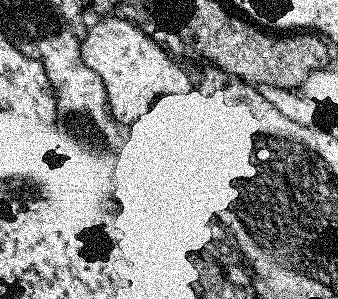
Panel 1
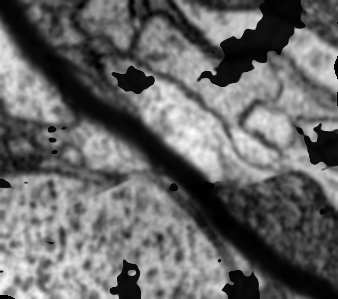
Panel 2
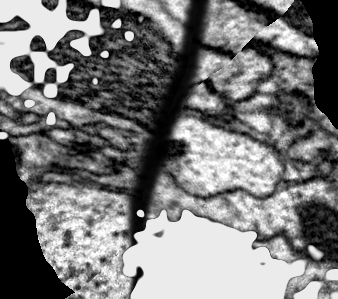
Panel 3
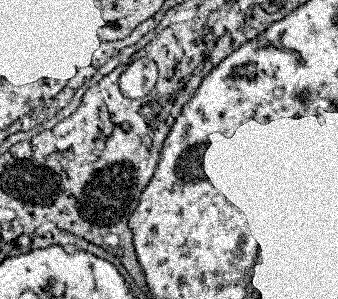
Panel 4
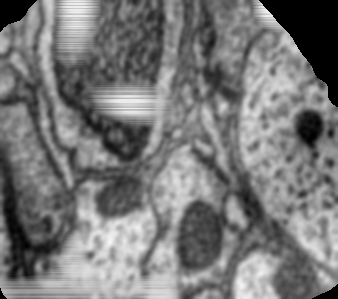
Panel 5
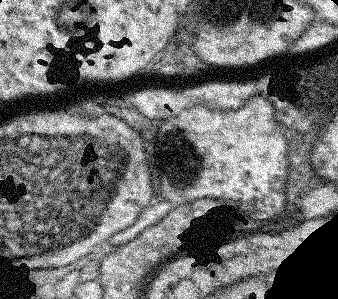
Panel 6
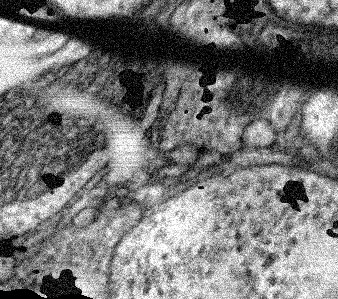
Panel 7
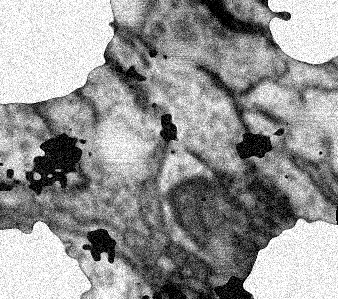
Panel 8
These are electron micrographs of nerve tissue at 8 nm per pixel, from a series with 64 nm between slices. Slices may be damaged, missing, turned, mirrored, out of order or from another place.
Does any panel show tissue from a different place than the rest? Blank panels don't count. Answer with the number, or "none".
4

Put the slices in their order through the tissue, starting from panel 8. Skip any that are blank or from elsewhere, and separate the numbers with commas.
8, 2, 3, 1, 7, 5, 6

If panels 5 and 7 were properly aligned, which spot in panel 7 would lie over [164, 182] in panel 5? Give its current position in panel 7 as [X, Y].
[192, 90]

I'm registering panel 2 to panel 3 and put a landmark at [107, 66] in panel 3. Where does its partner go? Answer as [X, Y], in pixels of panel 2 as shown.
[266, 225]

